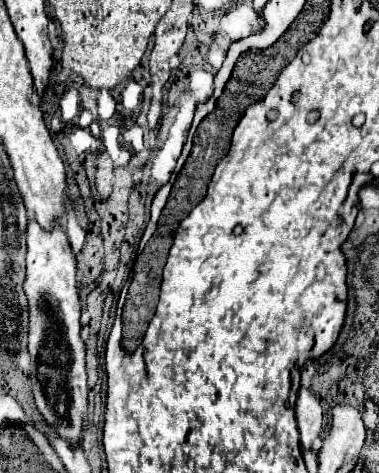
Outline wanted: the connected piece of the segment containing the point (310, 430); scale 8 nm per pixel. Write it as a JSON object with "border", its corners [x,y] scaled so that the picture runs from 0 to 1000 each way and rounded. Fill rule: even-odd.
{"border":[[[792,818],[781,844],[781,894],[792,911],[792,937],[802,941],[802,949],[818,949],[823,932],[844,924],[850,890],[855,890],[855,873],[839,844],[818,831],[818,822]]]}

